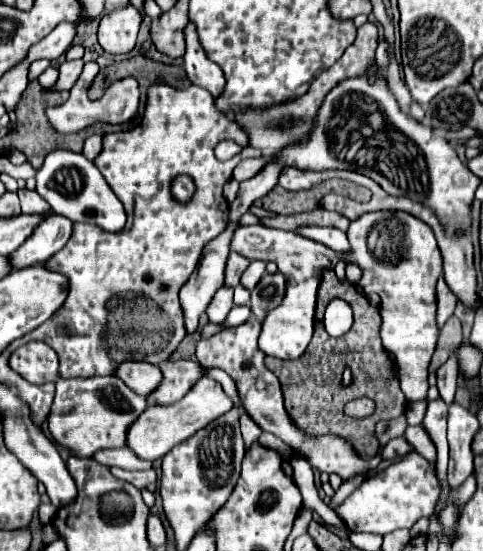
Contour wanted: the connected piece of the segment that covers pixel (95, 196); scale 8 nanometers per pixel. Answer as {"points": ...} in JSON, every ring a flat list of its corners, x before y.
{"points":[[66,149,52,151,42,169,36,173,36,191,50,203,56,215,64,215,74,223,94,223,104,231,122,231,126,225,126,213,120,199,110,191,108,183,94,163,90,163,82,153,72,153]]}

